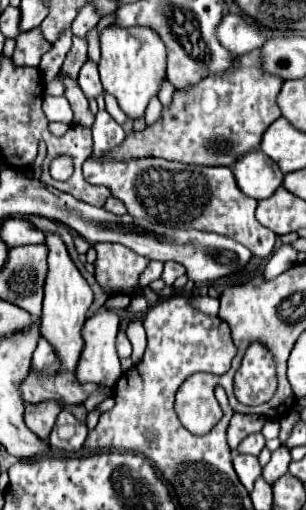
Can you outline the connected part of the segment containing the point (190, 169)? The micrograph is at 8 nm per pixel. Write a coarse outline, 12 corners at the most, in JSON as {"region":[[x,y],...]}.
{"region":[[99,110],[83,176],[131,216],[211,230],[261,258],[277,234],[231,168],[107,160],[124,129]]}

